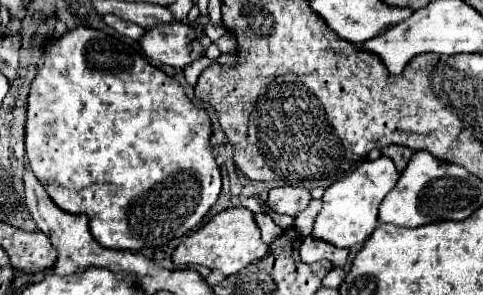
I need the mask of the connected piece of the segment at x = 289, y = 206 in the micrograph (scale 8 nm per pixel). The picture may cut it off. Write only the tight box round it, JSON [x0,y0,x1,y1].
[268,187,310,215]

